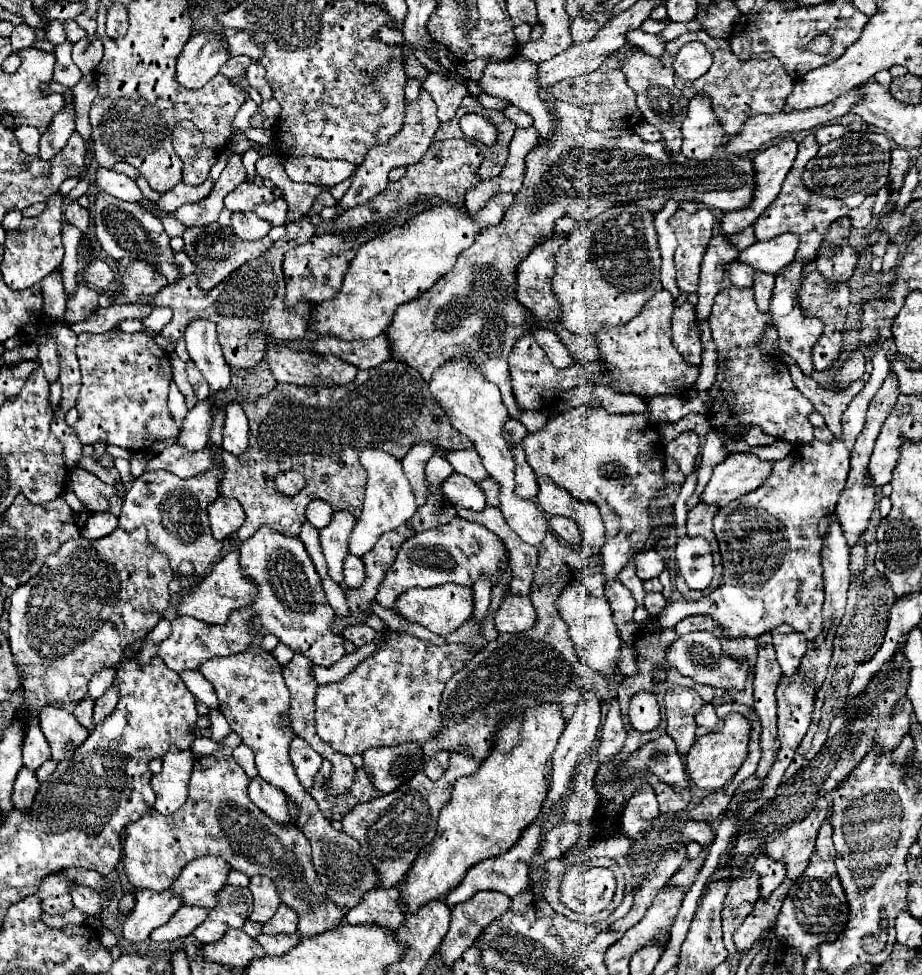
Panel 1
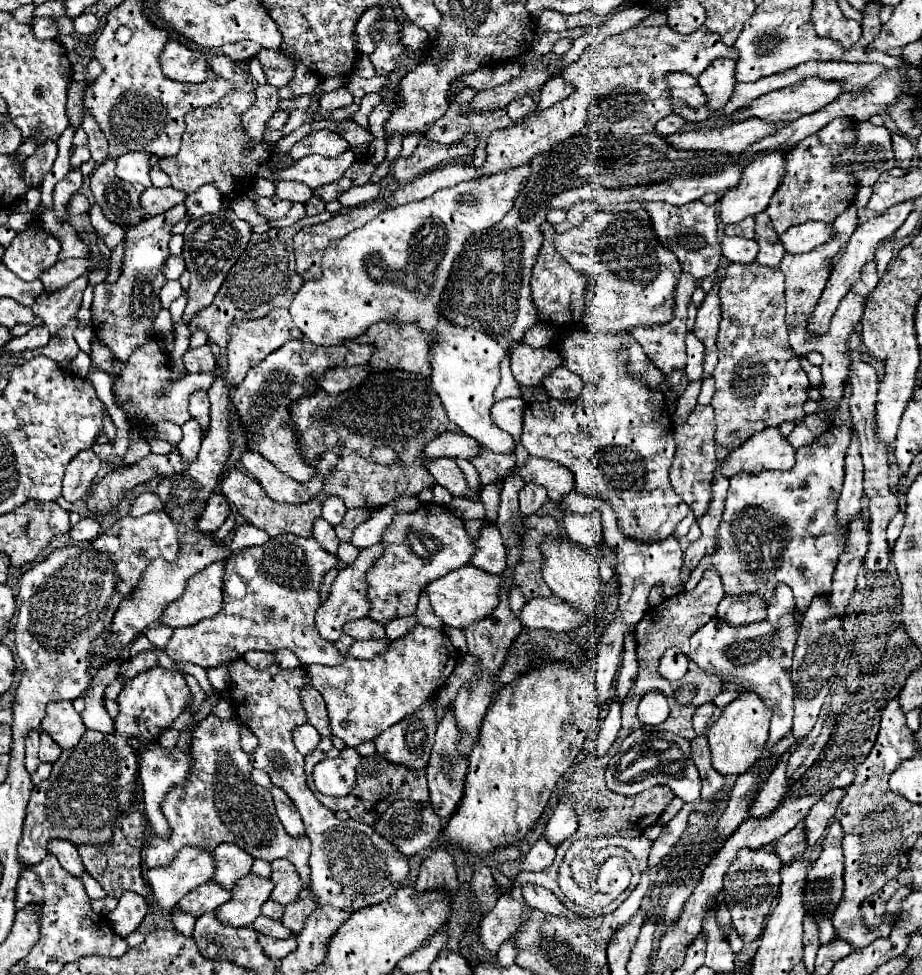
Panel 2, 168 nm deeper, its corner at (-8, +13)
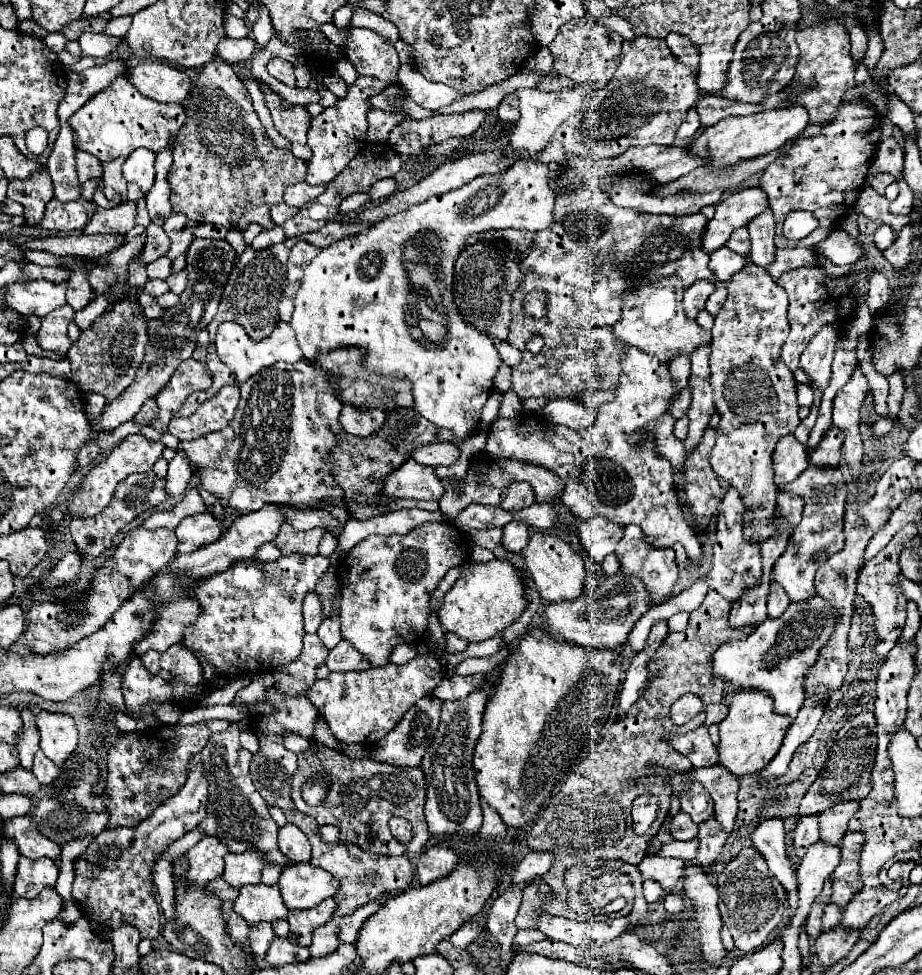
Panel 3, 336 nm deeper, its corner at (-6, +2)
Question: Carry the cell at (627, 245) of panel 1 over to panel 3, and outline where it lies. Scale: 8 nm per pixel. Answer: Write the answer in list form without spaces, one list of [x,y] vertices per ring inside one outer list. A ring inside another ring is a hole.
[[[676,274],[656,282],[640,280],[636,288],[622,294],[622,314],[620,320],[610,326],[612,334],[630,346],[642,348],[642,352],[658,356],[662,362],[670,362],[678,354],[694,352],[698,344],[710,342],[710,332],[702,330],[694,320],[686,318],[682,310],[682,294],[684,286]]]

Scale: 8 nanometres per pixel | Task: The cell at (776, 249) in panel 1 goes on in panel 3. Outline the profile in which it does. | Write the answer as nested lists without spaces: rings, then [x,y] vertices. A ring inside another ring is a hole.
[[[834,230],[820,244],[812,246],[812,250],[822,254],[824,258],[828,258],[832,264],[838,264],[838,266],[854,264],[862,254],[860,242],[854,240],[852,236],[848,236],[844,230]]]

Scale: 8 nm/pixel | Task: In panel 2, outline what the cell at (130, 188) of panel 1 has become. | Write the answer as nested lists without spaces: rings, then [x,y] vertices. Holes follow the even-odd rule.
[[[128,151],[118,159],[116,175],[128,183],[140,183],[144,187],[150,187],[150,153],[144,151]]]

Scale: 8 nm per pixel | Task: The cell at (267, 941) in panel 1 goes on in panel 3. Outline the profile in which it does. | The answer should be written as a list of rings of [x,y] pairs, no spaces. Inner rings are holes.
[[[266,922],[266,924],[254,924],[250,926],[250,946],[252,946],[252,952],[258,954],[258,956],[264,956],[274,940],[274,930],[272,926]]]

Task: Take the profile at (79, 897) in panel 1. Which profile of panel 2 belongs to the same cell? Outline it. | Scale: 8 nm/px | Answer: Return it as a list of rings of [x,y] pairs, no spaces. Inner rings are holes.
[[[48,841],[48,851],[52,855],[56,855],[60,865],[68,873],[72,873],[76,877],[80,877],[84,873],[84,865],[82,865],[80,855],[78,855],[78,851],[76,851],[76,847],[72,843],[68,843],[68,841]]]

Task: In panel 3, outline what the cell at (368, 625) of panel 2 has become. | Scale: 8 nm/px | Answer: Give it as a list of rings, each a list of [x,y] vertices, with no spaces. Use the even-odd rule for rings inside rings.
[[[340,640],[334,650],[330,650],[330,656],[326,658],[328,668],[334,672],[346,672],[346,670],[364,670],[370,668],[370,660],[366,656],[360,656],[356,648],[348,640]]]

